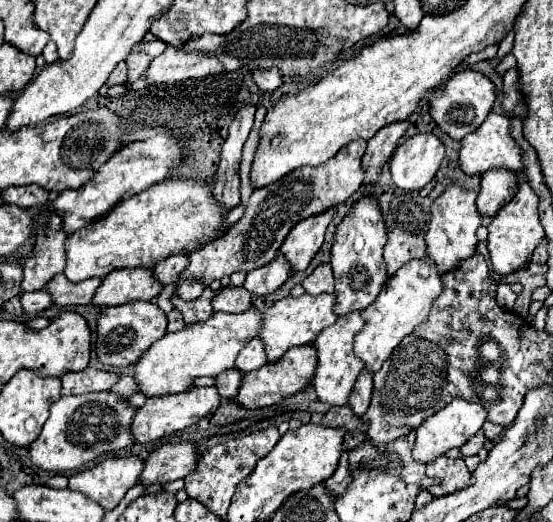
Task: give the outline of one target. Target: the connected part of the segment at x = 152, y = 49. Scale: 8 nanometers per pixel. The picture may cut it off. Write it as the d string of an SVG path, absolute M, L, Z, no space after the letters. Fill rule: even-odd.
M155 39L153 43L143 43L143 41L141 41L135 49L137 49L137 51L143 51L143 53L147 53L147 55L151 55L151 57L157 57L157 55L161 55L161 53L165 51L163 43L159 43L157 39Z

